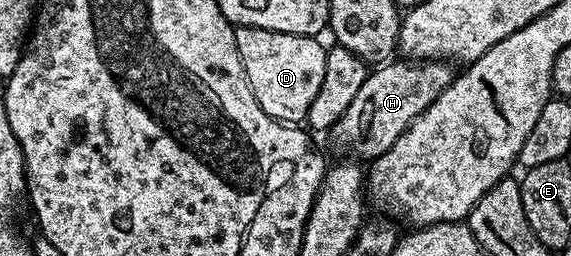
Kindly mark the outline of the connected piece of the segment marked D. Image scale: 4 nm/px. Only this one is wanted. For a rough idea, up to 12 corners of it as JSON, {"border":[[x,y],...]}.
{"border":[[237,30],[254,97],[300,125],[328,52],[311,35]]}

